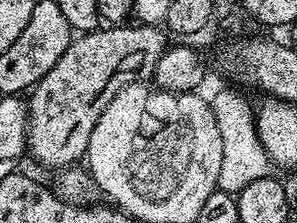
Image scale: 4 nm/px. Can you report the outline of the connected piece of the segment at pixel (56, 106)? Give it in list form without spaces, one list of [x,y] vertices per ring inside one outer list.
[[[137,23],[136,28],[132,27],[101,26],[95,32],[77,35],[66,54],[54,62],[54,70],[50,70],[50,74],[46,74],[46,78],[31,89],[26,100],[26,148],[38,163],[51,170],[63,170],[83,161],[88,155],[90,134],[94,134],[94,126],[98,126],[102,110],[110,106],[112,99],[125,86],[155,73],[158,60],[166,49],[165,33],[150,24]]]

